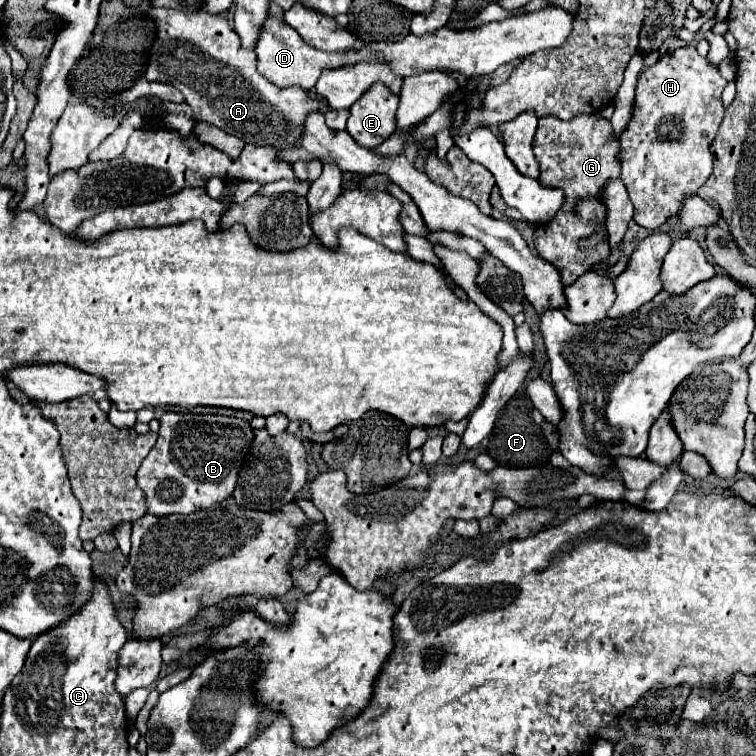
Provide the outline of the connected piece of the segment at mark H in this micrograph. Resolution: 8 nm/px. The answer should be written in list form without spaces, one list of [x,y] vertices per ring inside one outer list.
[[[680,47],[660,57],[652,67],[644,69],[636,85],[636,101],[628,127],[620,135],[622,143],[622,173],[620,181],[626,185],[628,197],[634,205],[634,221],[646,229],[660,227],[668,217],[678,213],[680,201],[686,195],[694,195],[706,179],[712,175],[710,145],[722,125],[724,107],[722,91],[726,81],[718,69],[700,57],[696,47]]]

